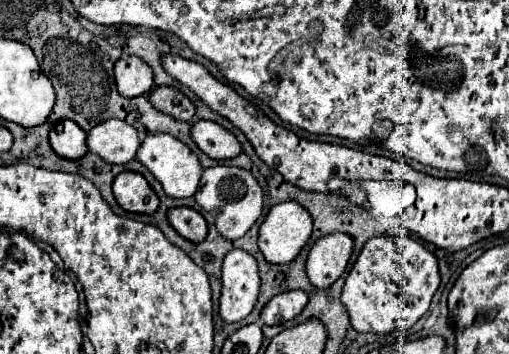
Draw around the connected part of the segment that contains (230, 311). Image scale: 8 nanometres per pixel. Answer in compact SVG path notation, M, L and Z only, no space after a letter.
M231 250L223 260L219 316L223 322L243 320L255 306L259 294L257 262L243 250Z

